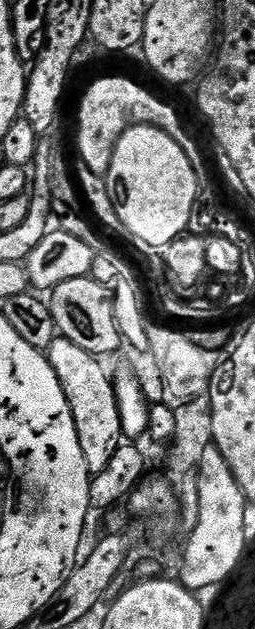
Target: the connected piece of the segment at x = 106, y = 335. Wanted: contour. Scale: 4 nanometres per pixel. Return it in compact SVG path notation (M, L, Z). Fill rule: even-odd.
M87 275L63 282L63 286L53 289L47 303L58 333L64 339L75 342L79 350L87 350L87 354L98 358L106 358L117 347L122 347L119 326L115 322L113 298L110 289L100 279Z

